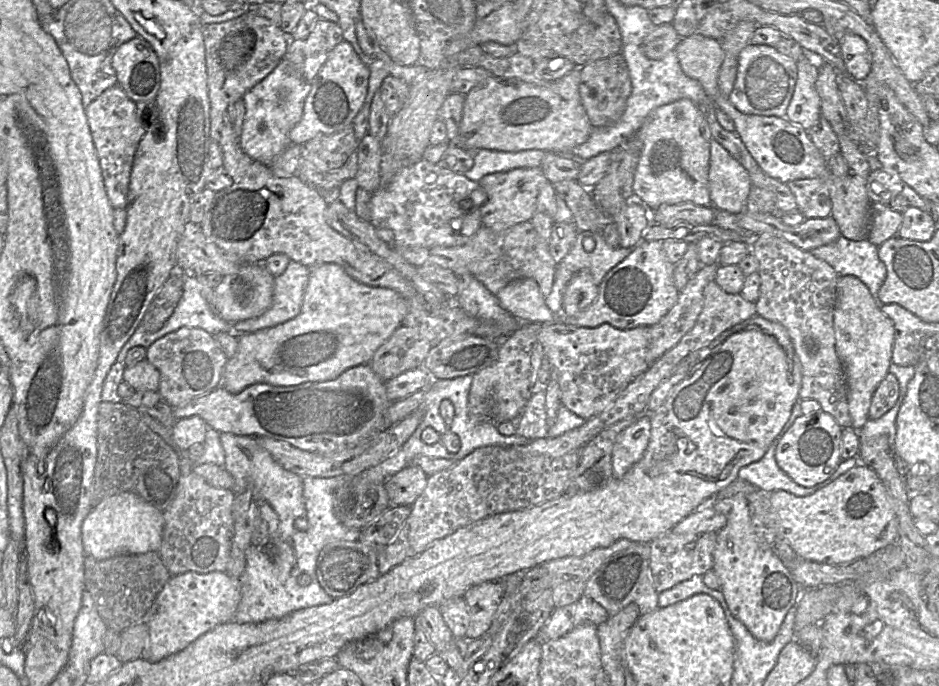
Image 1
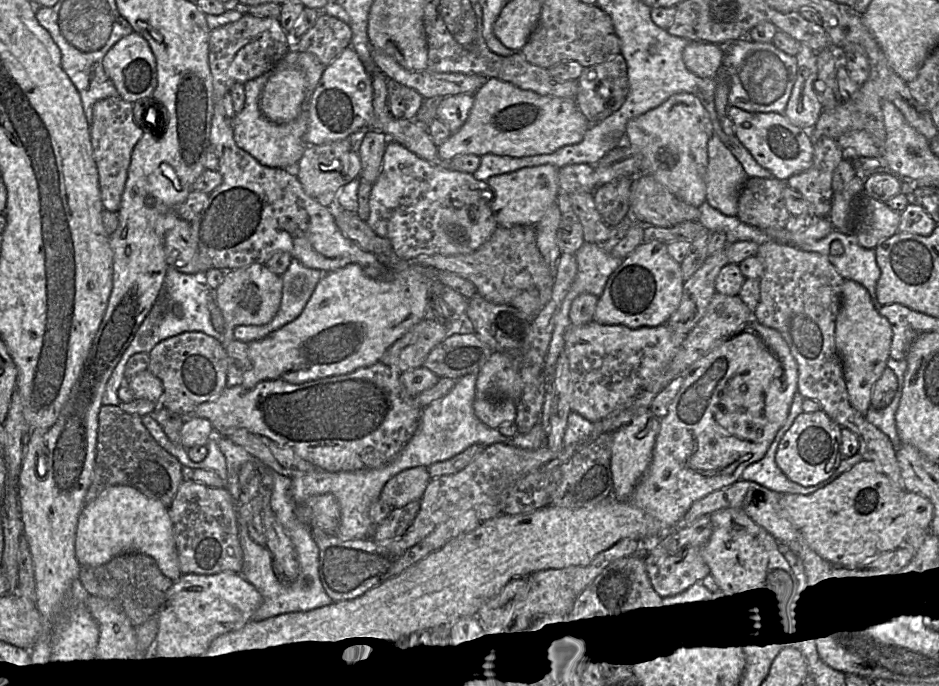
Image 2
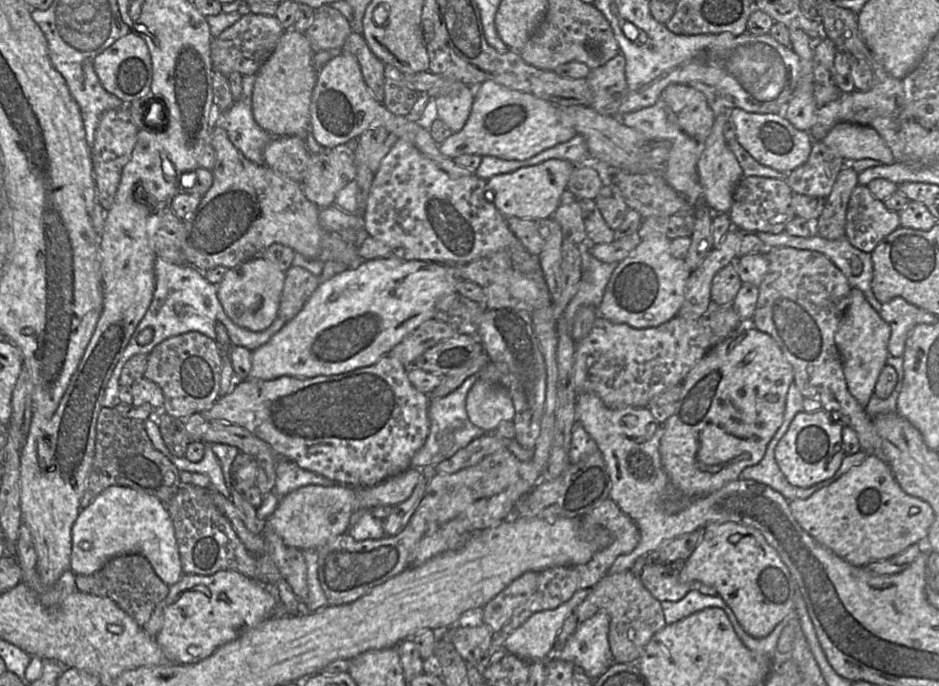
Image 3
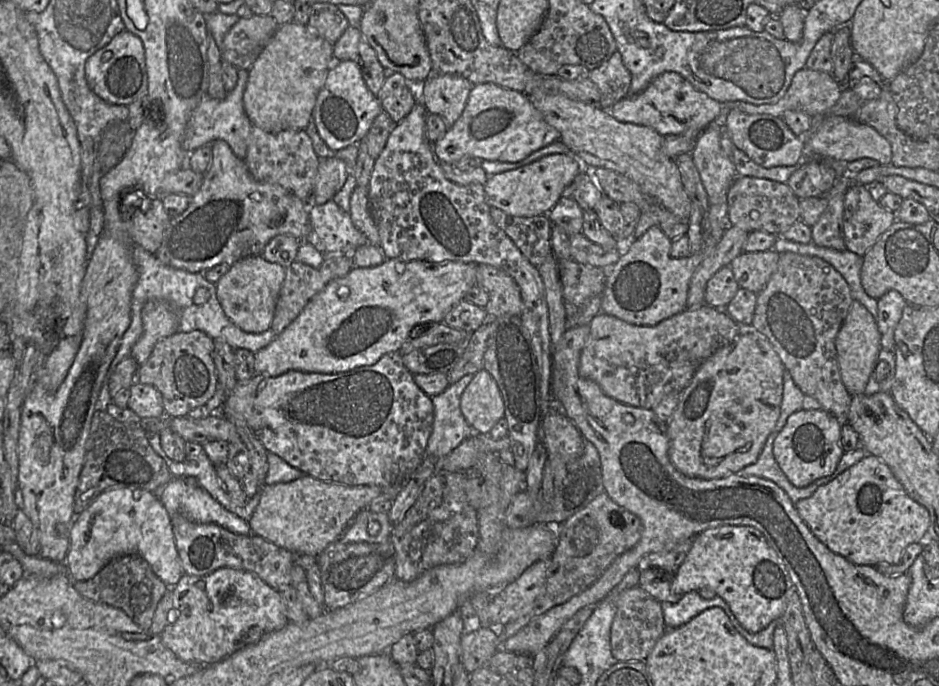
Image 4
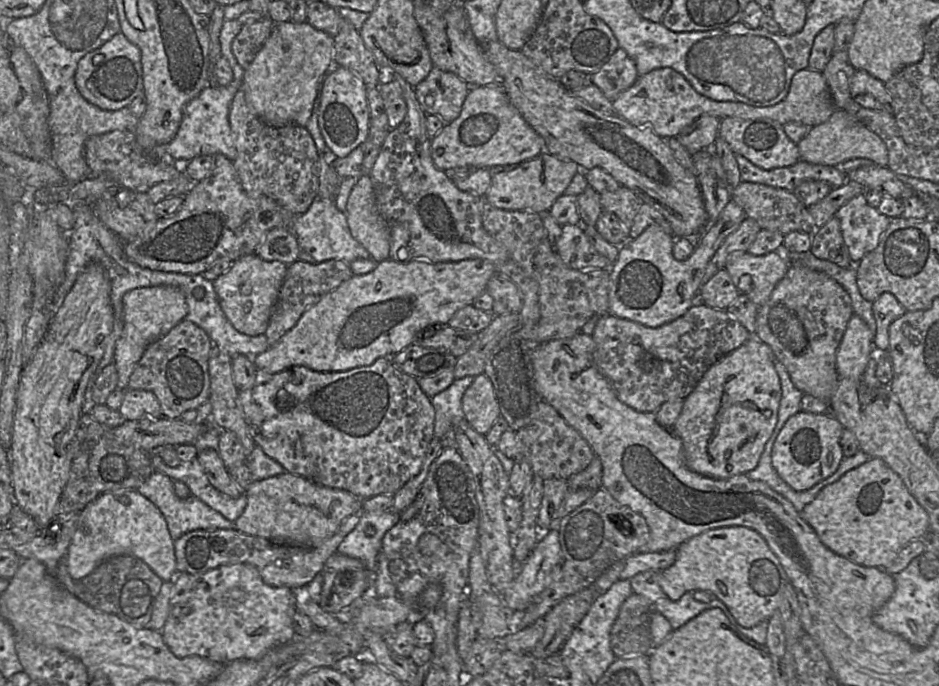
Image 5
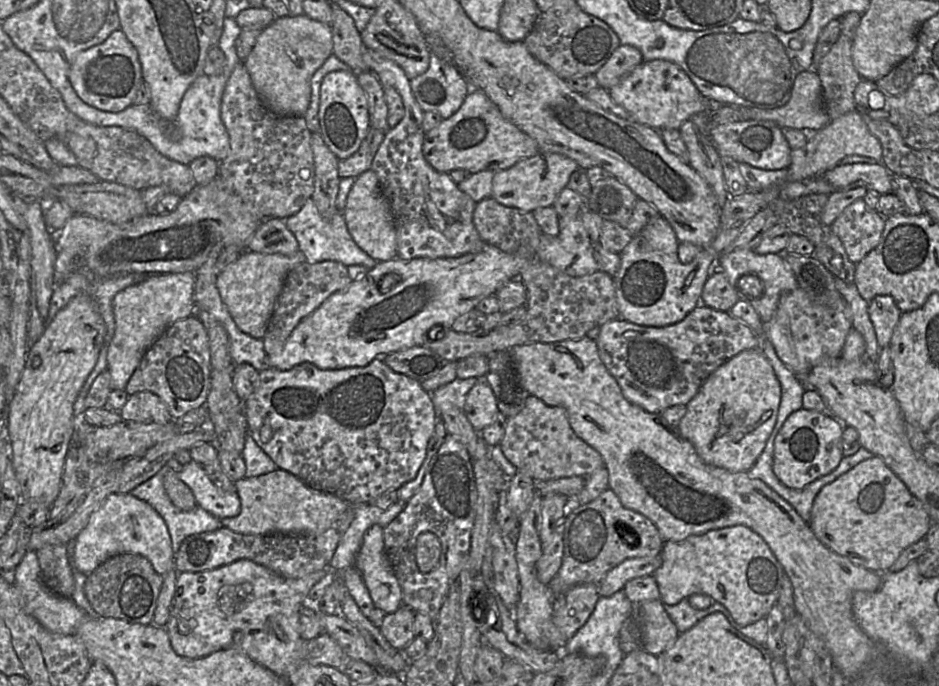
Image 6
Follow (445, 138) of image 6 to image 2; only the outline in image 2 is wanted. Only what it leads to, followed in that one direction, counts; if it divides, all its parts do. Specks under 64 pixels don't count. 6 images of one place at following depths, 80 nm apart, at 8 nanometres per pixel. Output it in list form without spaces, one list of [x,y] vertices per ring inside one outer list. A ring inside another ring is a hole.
[[[495,78],[486,79],[473,97],[473,106],[463,126],[437,146],[443,161],[460,154],[479,157],[485,154],[510,157],[549,154],[580,143],[591,126],[575,99],[539,95]]]

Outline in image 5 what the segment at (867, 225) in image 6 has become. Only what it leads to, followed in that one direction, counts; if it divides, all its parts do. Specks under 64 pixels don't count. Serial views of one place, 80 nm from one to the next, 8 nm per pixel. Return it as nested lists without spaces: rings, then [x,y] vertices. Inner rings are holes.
[[[864,194],[845,203],[835,217],[839,220],[843,240],[853,264],[878,246],[891,222],[891,218],[867,203]]]

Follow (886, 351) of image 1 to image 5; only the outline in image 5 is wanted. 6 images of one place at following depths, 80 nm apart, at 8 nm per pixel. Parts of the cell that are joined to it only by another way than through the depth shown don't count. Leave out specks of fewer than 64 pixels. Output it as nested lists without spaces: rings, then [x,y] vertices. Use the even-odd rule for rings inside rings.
[[[853,314],[837,350],[836,367],[840,378],[862,379],[874,348],[873,341],[867,324]]]

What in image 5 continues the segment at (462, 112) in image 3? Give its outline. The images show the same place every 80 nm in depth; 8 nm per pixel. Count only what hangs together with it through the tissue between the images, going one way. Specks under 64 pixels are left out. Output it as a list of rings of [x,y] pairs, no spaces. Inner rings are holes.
[[[433,67],[428,76],[414,87],[416,97],[428,114],[436,114],[444,123],[461,113],[470,86],[455,73]]]

